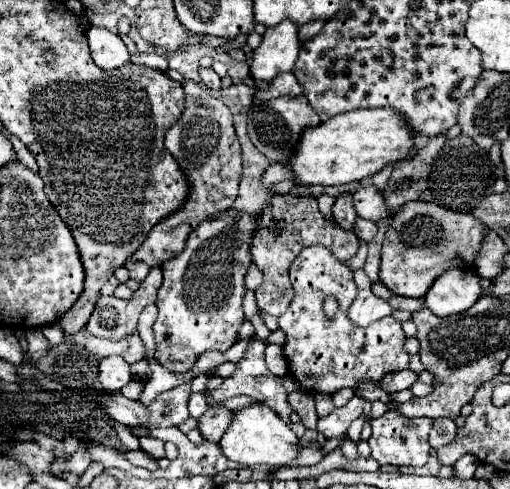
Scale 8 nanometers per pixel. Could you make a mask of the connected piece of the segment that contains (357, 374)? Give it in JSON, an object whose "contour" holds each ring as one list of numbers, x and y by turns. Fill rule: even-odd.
{"contour":[[324,246,304,248,290,264,290,282,294,286,294,298,292,298,288,310,278,318,278,328,286,334,286,342,284,342,282,350,288,360,290,376,296,378,296,382,302,386,304,392,314,390,320,394,334,394,342,388,356,388,362,380,380,382,386,374,408,368,410,354,404,350,406,334,398,320,388,316,388,318,382,318,366,328,360,328,350,322,350,318,346,316,346,310,354,302,354,288,356,288,352,270,346,264,342,264,328,248,324,248],[328,294,334,294,340,304,338,312,332,318,328,318,322,308,324,296,328,296]]}

